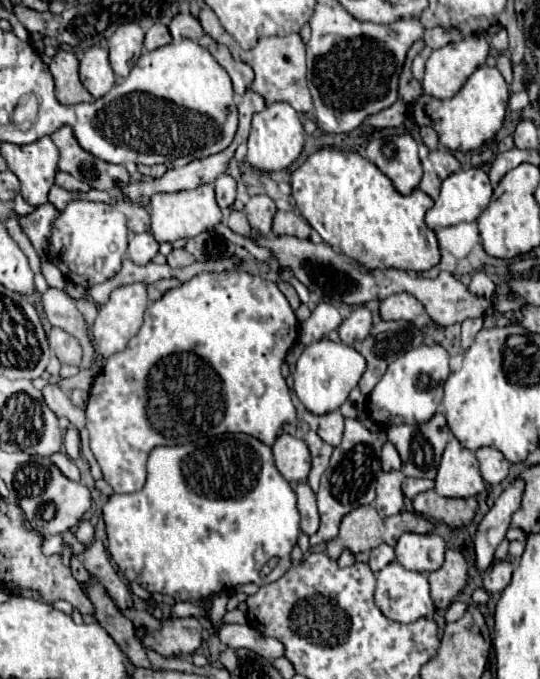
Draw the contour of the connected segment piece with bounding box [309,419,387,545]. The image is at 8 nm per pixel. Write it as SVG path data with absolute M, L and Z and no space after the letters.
M345 419L343 441L335 447L331 455L331 465L321 477L317 491L317 505L321 515L321 527L315 535L309 537L311 545L327 543L337 537L341 519L355 509L355 505L369 505L375 499L375 479L381 471L379 453L385 443L385 433L371 433L359 419Z

